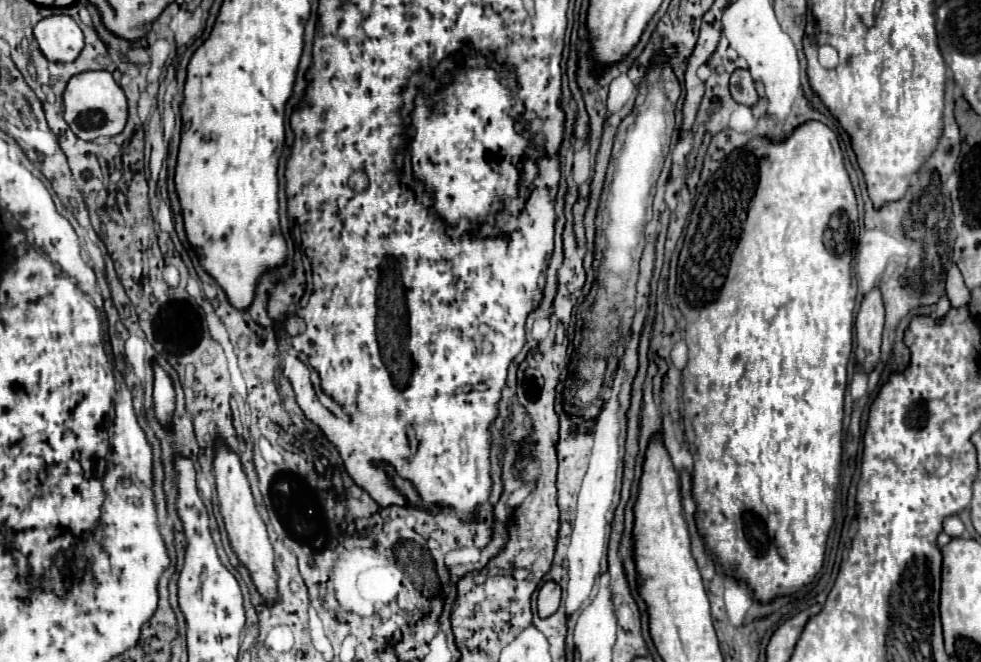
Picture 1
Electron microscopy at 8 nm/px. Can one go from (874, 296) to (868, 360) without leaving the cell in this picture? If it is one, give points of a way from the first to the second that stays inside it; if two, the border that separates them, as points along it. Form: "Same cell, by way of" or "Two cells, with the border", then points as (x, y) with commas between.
Same cell, by way of (873, 358)

